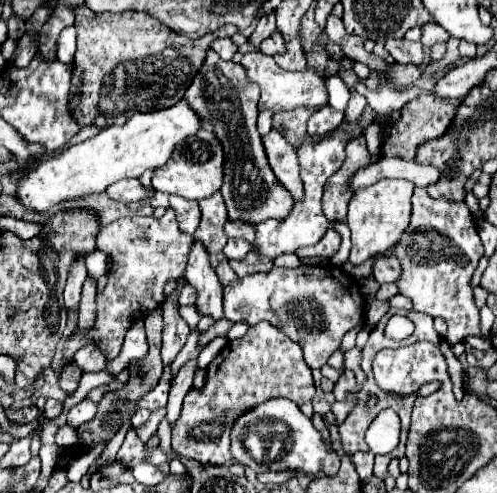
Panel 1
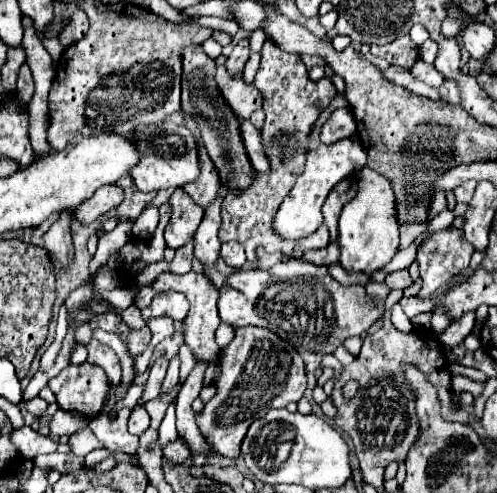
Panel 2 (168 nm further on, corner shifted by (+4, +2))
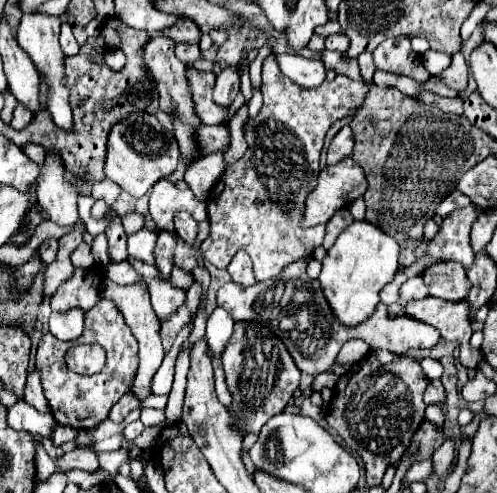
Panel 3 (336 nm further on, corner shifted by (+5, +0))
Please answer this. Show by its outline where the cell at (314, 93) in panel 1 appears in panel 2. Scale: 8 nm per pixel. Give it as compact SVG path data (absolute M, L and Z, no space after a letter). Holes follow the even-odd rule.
M219 65L217 67L217 83L223 93L223 97L229 101L231 109L241 115L243 119L249 119L249 115L255 109L263 107L263 95L255 87L255 83L245 83L243 73L241 75L229 75L229 71Z

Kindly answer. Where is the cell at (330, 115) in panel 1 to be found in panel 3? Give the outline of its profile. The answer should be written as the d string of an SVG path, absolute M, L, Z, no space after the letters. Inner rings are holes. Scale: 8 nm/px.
M346 125L346 127L342 127L338 131L338 135L330 143L330 149L328 149L328 165L336 165L342 159L350 157L352 155L352 149L354 149L354 139L352 139L350 127Z

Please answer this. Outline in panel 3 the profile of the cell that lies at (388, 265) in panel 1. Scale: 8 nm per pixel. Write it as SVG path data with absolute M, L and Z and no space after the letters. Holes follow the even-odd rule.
M414 277L414 279L408 279L404 283L404 287L400 289L400 301L414 301L414 299L424 299L428 297L428 289L422 281L422 277Z

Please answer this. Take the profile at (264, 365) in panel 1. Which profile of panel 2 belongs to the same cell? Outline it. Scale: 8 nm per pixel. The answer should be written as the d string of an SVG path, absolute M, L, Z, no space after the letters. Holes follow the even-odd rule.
M239 327L235 339L221 349L219 367L221 375L215 381L217 395L205 403L201 413L195 413L195 419L211 447L221 455L239 457L241 441L255 417L263 417L267 409L287 407L303 397L307 387L305 367L299 353L287 341L261 327Z

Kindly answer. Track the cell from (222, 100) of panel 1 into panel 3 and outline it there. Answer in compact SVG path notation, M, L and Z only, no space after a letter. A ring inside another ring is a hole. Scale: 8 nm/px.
M178 43L176 45L176 57L180 61L196 61L200 59L200 47L198 45L190 45L190 43Z

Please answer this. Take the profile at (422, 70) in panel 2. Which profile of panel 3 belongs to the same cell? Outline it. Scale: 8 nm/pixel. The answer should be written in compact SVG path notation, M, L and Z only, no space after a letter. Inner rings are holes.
M462 53L452 55L452 65L440 75L440 79L448 87L456 89L458 93L462 93L468 87L468 65L466 65L466 59Z

